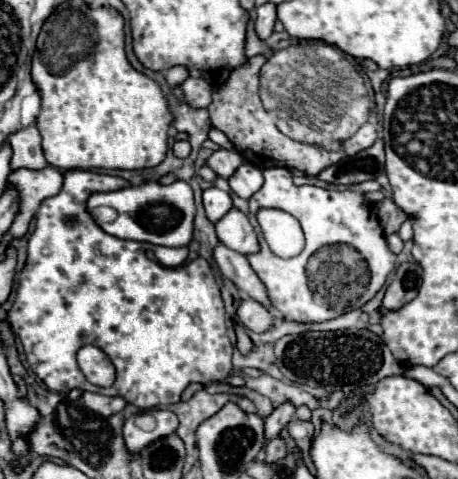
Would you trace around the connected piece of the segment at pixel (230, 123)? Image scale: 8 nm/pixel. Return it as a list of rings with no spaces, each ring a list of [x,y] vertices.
[[[253,56],[239,68],[231,70],[229,78],[213,90],[213,102],[209,104],[211,124],[227,134],[227,138],[233,142],[235,150],[249,160],[251,164],[263,168],[263,160],[271,166],[285,166],[285,168],[297,168],[305,172],[307,176],[317,176],[321,170],[333,166],[333,152],[321,150],[319,146],[309,146],[295,142],[287,136],[283,136],[273,118],[265,112],[261,100],[259,100],[259,70],[265,64],[265,56]]]

